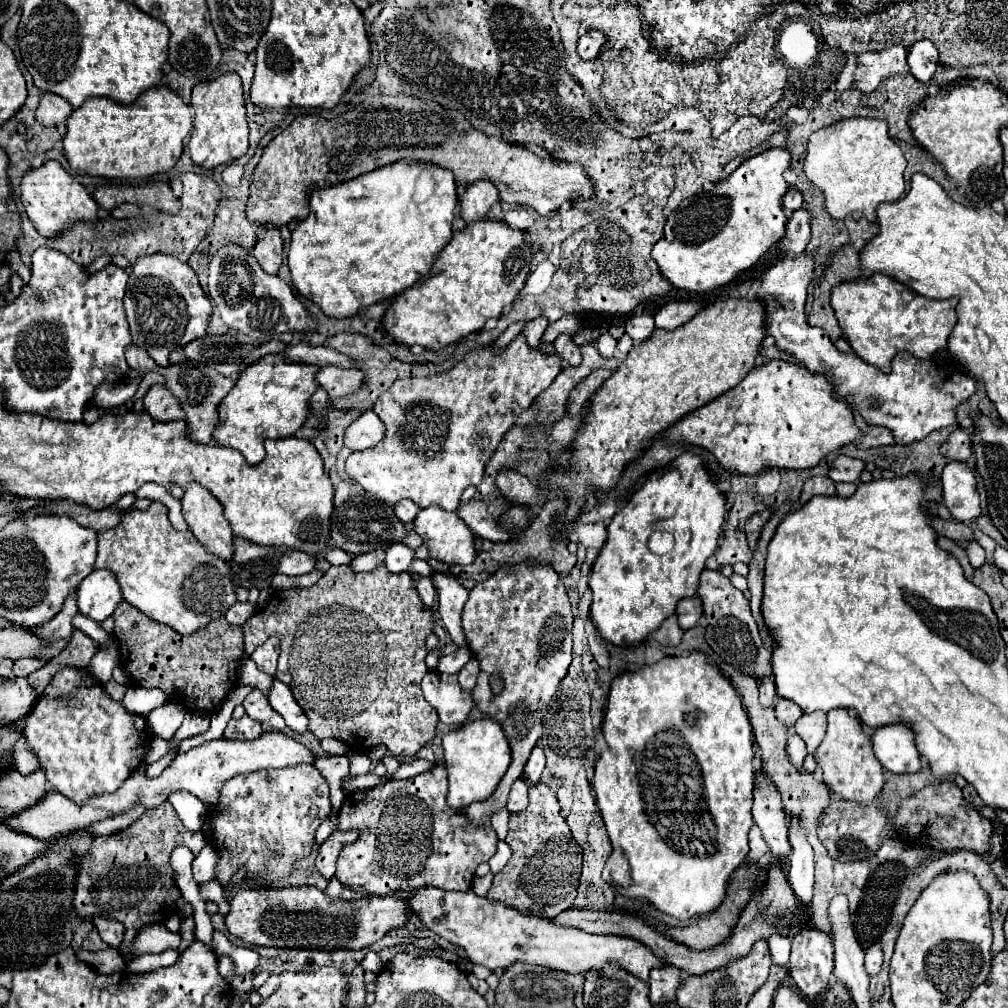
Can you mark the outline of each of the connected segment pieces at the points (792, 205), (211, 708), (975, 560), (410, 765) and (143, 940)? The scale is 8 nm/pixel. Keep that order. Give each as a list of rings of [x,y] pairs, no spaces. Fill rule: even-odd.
[[[789,188],[789,192],[787,192],[785,198],[783,198],[783,206],[785,206],[785,210],[789,210],[789,212],[799,210],[799,208],[803,206],[803,194],[801,194],[797,188]]]
[[[121,602],[115,608],[113,618],[113,634],[119,644],[121,666],[131,674],[133,684],[143,688],[161,688],[189,710],[203,712],[215,712],[229,690],[237,684],[237,666],[243,652],[241,626],[231,626],[225,618],[219,618],[199,628],[199,632],[183,636],[173,628],[151,620],[127,602]]]
[[[971,540],[967,546],[965,546],[965,552],[969,556],[969,562],[973,568],[979,568],[985,564],[985,550],[983,546],[977,542],[977,540]]]
[[[415,758],[415,760],[411,760],[411,762],[405,762],[405,764],[401,764],[401,768],[397,770],[397,774],[393,776],[393,778],[411,778],[411,776],[417,776],[417,774],[421,774],[421,772],[425,772],[427,768],[431,768],[433,766],[433,762],[427,762],[427,760],[419,760],[419,758]]]
[[[147,924],[137,932],[127,952],[131,956],[139,956],[145,952],[163,952],[165,948],[177,948],[179,942],[181,936],[169,932],[163,924]]]

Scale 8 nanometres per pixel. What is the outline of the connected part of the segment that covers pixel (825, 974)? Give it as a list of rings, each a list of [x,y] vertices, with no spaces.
[[[817,928],[799,932],[791,946],[789,976],[803,996],[815,998],[827,988],[833,972],[833,940]]]

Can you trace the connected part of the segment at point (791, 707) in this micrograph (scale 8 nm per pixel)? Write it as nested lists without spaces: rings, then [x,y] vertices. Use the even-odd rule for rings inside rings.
[[[779,700],[777,706],[775,706],[775,714],[777,714],[777,718],[779,718],[783,724],[793,726],[803,712],[801,712],[801,708],[799,708],[797,704],[793,704],[791,700]]]

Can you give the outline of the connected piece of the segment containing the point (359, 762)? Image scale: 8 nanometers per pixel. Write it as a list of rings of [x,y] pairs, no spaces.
[[[349,752],[349,758],[351,758],[351,776],[361,776],[371,770],[371,760],[367,754]]]

